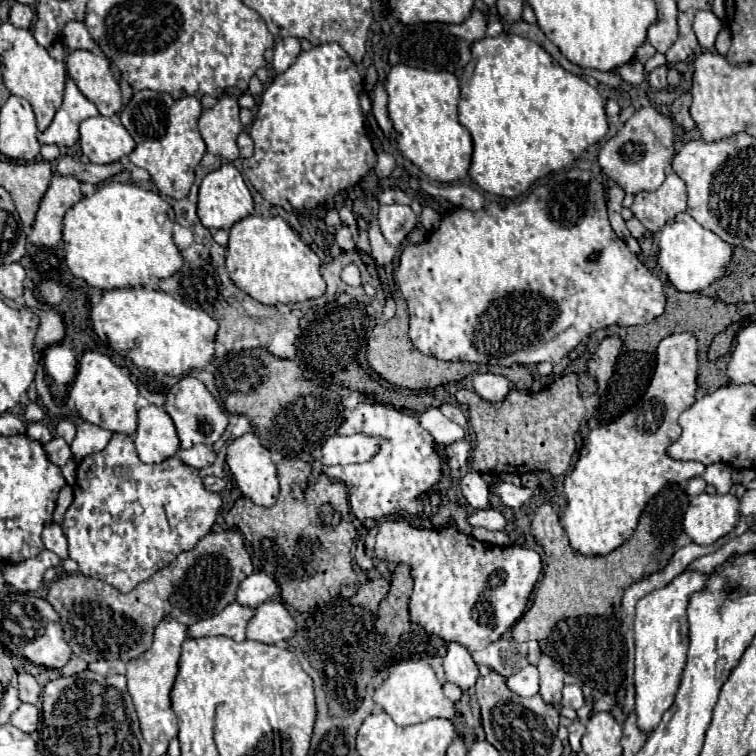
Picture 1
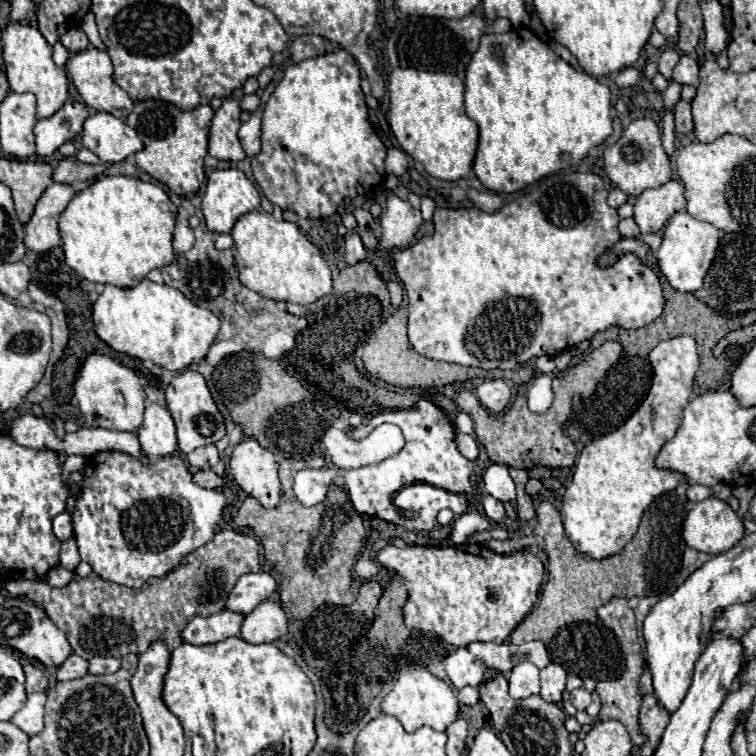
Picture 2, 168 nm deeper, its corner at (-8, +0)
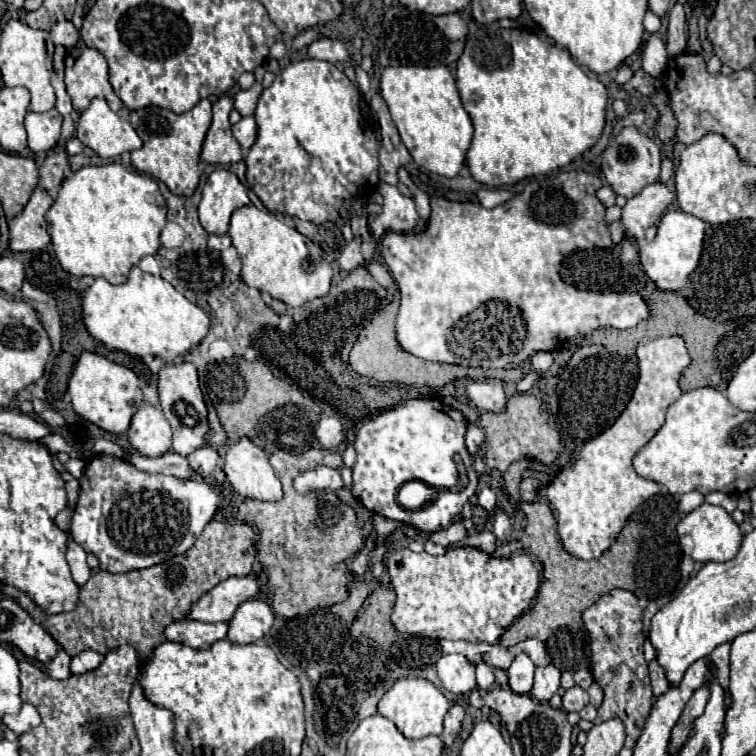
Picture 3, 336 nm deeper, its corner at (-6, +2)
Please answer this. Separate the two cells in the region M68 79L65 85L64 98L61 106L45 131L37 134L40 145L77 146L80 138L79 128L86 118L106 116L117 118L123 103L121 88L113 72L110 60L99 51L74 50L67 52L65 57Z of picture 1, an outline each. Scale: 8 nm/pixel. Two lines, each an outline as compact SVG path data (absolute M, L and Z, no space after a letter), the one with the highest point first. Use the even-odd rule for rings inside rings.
M74 50L65 57L68 78L95 104L99 115L117 118L123 103L110 60L99 51Z
M68 78L65 85L64 98L61 106L45 131L37 134L40 145L77 146L80 138L79 128L86 118L98 116L95 104L87 100L73 80Z

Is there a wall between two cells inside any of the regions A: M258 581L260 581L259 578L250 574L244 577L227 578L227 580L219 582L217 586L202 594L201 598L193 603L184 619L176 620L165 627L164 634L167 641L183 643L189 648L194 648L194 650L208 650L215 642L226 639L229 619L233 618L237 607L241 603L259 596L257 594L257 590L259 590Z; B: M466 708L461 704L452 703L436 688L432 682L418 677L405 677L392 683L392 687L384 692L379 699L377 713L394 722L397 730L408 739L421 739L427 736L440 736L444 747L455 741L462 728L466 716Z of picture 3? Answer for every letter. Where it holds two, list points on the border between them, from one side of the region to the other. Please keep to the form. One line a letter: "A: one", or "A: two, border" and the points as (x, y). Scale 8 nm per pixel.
A: two, border (184, 618), (187, 617), (198, 621), (227, 622)
B: two, border (452, 703), (443, 716), (443, 728), (440, 735)

